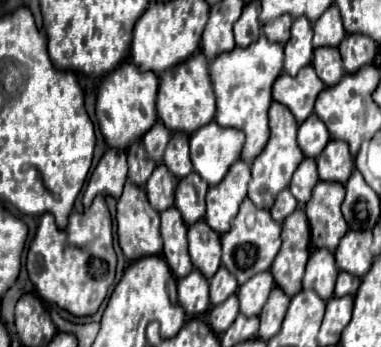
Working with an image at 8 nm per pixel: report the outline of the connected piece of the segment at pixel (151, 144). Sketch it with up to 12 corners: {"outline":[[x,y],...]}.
{"outline":[[155,122],[143,136],[149,158],[163,162],[171,130]]}

